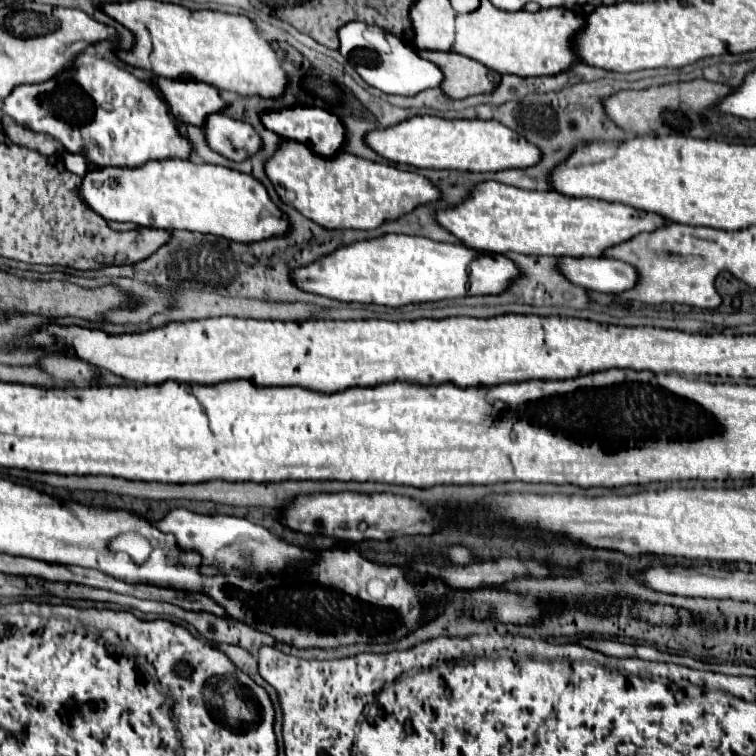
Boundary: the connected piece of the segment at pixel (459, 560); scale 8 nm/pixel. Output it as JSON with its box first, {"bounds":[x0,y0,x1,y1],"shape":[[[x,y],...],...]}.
{"bounds":[448,545,472,565],"shape":[[[462,545],[450,547],[450,549],[448,549],[448,557],[450,557],[450,561],[452,561],[454,565],[468,565],[468,563],[472,563],[470,551],[468,551],[466,547],[462,547]]]}

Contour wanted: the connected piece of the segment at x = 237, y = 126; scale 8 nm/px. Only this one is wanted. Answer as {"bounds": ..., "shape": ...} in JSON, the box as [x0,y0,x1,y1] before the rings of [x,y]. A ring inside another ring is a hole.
{"bounds":[204,113,260,161],"shape":[[[222,113],[208,115],[204,121],[204,135],[208,147],[232,161],[244,161],[260,149],[260,137],[252,125]]]}

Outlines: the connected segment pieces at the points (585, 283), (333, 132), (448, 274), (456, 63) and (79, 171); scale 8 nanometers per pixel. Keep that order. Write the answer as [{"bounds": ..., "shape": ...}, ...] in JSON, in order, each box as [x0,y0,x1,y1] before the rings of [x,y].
[{"bounds":[558,257,636,293],"shape":[[[560,257],[558,259],[558,271],[560,275],[564,275],[570,283],[580,285],[588,291],[598,291],[598,293],[622,293],[622,291],[614,291],[614,289],[630,289],[632,285],[636,285],[636,269],[624,261],[616,261],[616,259],[606,259],[606,257]]]},{"bounds":[260,105,344,157],"shape":[[[296,105],[296,107],[278,109],[278,111],[268,111],[268,113],[260,115],[260,121],[266,129],[274,131],[276,135],[280,135],[284,139],[300,141],[322,157],[332,157],[332,153],[338,153],[340,141],[344,141],[344,125],[340,125],[340,121],[336,121],[336,115],[332,115],[324,109],[318,109],[318,107]]]},{"bounds":[292,235,518,307],"shape":[[[382,235],[342,245],[320,261],[292,269],[298,289],[338,301],[400,307],[464,295],[496,295],[508,287],[518,269],[504,255],[476,253],[460,243],[438,243],[412,235]]]},{"bounds":[418,51,500,99],"shape":[[[418,51],[418,55],[440,67],[440,71],[444,73],[440,89],[452,99],[490,93],[496,87],[496,81],[500,81],[500,75],[496,71],[490,71],[482,63],[452,51]]]},{"bounds":[64,155,86,177],"shape":[[[64,155],[64,163],[66,165],[72,165],[72,173],[74,175],[78,175],[78,177],[84,177],[84,173],[86,173],[86,159],[82,157],[82,155]]]}]

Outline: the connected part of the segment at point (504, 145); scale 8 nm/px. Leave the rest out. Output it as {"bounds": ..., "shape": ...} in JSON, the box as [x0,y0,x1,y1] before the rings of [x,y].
{"bounds":[364,117,540,171],"shape":[[[410,117],[386,129],[374,129],[364,135],[364,143],[392,163],[404,163],[420,169],[460,169],[460,171],[502,171],[526,169],[540,161],[540,149],[516,135],[498,121]]]}

